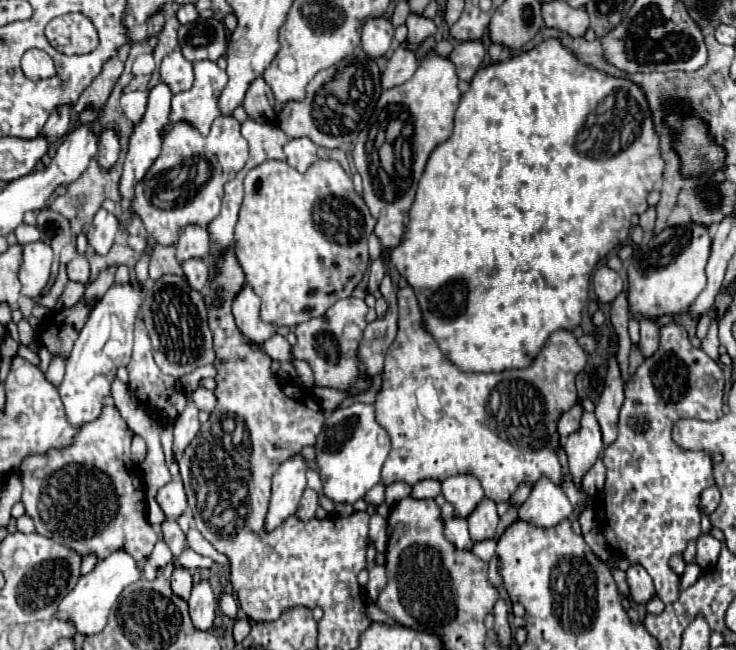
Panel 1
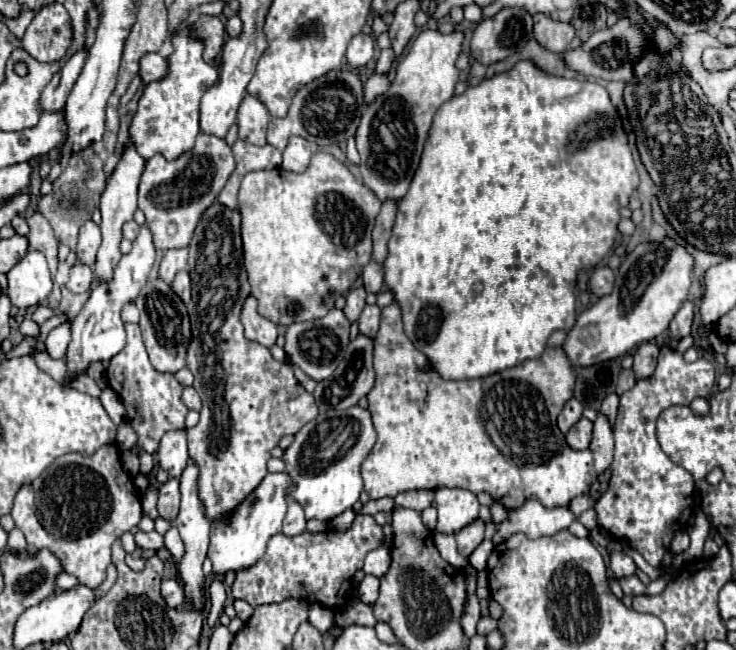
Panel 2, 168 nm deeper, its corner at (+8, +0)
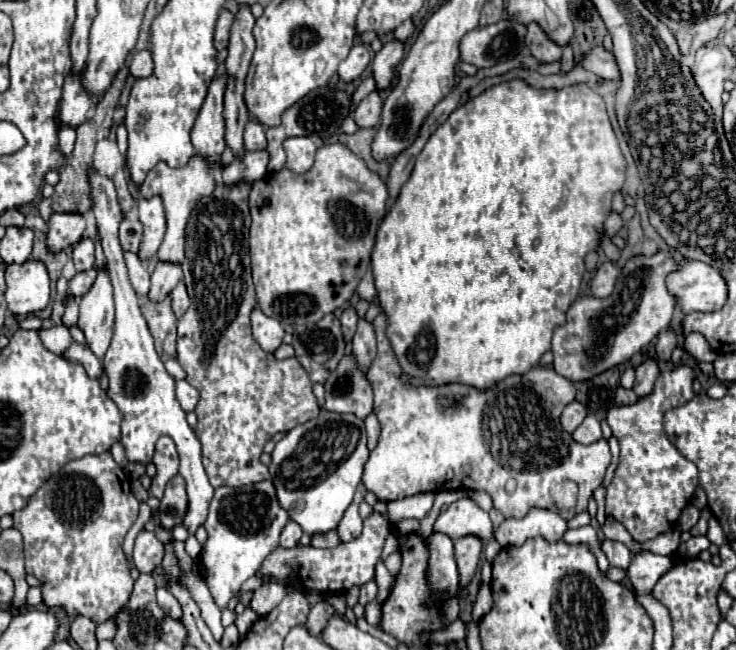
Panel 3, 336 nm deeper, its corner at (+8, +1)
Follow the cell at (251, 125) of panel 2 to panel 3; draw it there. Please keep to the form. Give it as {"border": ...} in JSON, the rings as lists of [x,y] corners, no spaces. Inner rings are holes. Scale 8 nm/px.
{"border":[[[251,120],[245,126],[245,150],[265,150],[265,146],[265,128],[257,120]]]}

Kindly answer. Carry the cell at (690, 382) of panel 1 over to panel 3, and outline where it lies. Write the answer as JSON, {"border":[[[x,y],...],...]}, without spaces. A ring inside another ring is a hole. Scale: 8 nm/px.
{"border":[[[689,366],[661,372],[655,390],[647,398],[633,406],[615,406],[607,412],[607,424],[621,446],[621,458],[607,488],[605,512],[619,520],[637,542],[647,542],[665,532],[665,528],[671,530],[699,486],[697,466],[675,448],[663,428],[665,412],[683,406],[693,398],[693,376],[695,374]]]}

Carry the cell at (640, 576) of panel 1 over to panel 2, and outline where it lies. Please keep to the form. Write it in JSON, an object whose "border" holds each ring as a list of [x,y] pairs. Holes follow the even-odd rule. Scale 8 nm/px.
{"border":[[[611,553],[609,567],[611,567],[611,571],[613,571],[613,575],[615,575],[617,579],[621,579],[621,577],[631,577],[631,575],[635,575],[635,571],[637,571],[633,559],[631,559],[629,555],[625,555],[625,553]]]}

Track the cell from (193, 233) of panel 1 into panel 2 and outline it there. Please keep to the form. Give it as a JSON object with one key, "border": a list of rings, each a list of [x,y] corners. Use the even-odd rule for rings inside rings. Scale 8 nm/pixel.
{"border":[[[189,247],[165,251],[165,255],[163,255],[163,259],[161,259],[161,267],[159,267],[159,277],[161,277],[163,281],[171,283],[177,271],[187,269],[187,253],[189,253]]]}

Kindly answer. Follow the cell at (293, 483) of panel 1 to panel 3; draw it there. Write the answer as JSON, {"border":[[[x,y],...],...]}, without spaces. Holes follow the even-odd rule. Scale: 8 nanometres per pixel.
{"border":[[[271,480],[239,488],[219,486],[215,490],[207,520],[203,524],[207,530],[207,540],[201,544],[201,564],[205,564],[203,580],[221,610],[227,608],[229,600],[241,590],[241,584],[255,576],[263,560],[279,546],[279,534],[287,520],[289,516],[277,504]]]}

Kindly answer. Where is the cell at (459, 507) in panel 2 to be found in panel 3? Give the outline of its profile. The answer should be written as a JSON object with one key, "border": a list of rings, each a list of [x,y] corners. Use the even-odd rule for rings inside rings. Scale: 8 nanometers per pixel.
{"border":[[[461,498],[453,502],[445,512],[441,512],[435,522],[435,530],[445,532],[451,540],[459,540],[463,536],[489,540],[493,536],[489,514],[469,498]]]}

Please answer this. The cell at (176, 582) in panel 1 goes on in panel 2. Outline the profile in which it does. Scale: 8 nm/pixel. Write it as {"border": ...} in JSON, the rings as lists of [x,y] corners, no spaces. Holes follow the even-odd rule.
{"border":[[[167,577],[167,579],[163,579],[163,583],[161,583],[161,595],[163,595],[163,599],[165,599],[165,603],[167,603],[169,607],[181,609],[183,603],[185,603],[183,587],[179,585],[177,577]]]}

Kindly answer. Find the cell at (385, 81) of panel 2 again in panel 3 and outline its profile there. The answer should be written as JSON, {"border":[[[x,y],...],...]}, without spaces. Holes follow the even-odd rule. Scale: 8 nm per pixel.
{"border":[[[371,92],[367,98],[363,98],[363,102],[355,108],[355,122],[359,128],[373,128],[379,122],[381,116],[381,96],[379,92]]]}

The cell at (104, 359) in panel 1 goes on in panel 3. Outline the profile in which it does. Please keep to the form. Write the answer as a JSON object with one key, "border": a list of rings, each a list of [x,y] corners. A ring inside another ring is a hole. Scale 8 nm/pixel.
{"border":[[[153,196],[149,200],[147,198],[139,200],[139,220],[145,226],[139,258],[147,260],[159,250],[163,234],[165,234],[165,210],[159,196]]]}

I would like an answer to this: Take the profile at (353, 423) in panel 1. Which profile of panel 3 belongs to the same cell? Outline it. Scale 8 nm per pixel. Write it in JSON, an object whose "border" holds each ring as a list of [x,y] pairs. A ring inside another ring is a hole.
{"border":[[[321,410],[317,418],[289,430],[287,436],[275,444],[269,464],[277,500],[281,498],[281,508],[287,510],[289,520],[297,522],[309,536],[335,530],[347,506],[353,502],[367,458],[365,424],[353,414]],[[323,452],[329,454],[329,462],[323,462]]]}

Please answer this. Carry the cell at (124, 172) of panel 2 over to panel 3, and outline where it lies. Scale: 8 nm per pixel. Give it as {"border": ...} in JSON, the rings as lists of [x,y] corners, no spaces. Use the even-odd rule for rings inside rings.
{"border":[[[99,270],[93,288],[79,302],[77,326],[97,358],[103,358],[113,338],[113,286],[105,270]]]}

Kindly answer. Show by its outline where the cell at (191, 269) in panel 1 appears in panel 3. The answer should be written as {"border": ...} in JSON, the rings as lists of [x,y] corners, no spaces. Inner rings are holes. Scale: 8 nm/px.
{"border":[[[179,282],[175,286],[175,290],[171,292],[171,302],[173,302],[175,316],[181,318],[187,312],[187,308],[189,308],[189,296],[187,296],[187,290],[185,290],[185,284],[183,282]]]}

